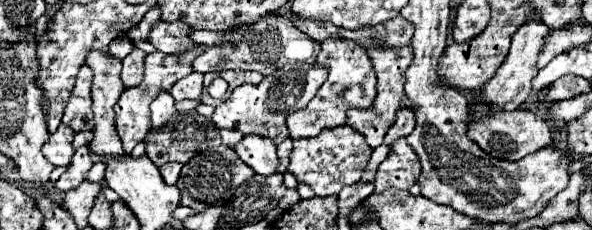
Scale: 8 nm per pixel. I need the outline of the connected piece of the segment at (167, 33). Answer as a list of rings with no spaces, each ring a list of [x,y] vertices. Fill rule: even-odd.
[[[158,21],[154,23],[154,27],[150,29],[148,41],[162,53],[166,55],[182,55],[186,51],[190,51],[192,47],[196,47],[196,43],[190,39],[190,33],[194,29],[188,27],[184,21]]]

